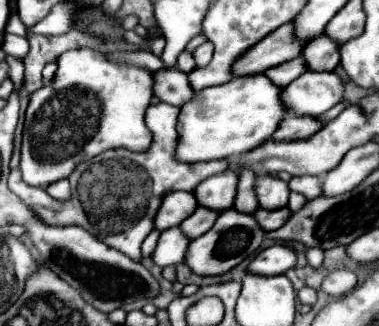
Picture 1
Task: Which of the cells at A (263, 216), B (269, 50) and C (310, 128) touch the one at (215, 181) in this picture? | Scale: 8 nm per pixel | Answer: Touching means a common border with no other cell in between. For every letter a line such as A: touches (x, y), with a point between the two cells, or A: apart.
A: apart
B: apart
C: apart

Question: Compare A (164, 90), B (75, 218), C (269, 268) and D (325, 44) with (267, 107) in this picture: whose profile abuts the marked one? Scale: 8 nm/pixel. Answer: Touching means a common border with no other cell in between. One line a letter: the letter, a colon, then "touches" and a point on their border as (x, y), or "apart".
A: touches (189, 99)
B: touches (177, 145)
C: apart
D: apart

